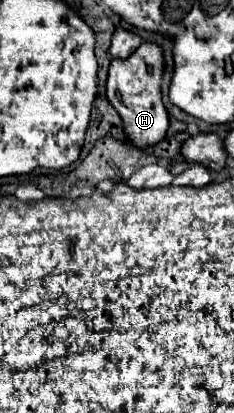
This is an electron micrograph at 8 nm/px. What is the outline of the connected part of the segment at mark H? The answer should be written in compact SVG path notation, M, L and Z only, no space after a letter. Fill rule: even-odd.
M142 44L130 58L112 60L108 70L106 94L110 104L122 118L126 142L138 148L158 144L168 130L168 112L160 98L160 78L164 72L164 56L156 44Z

